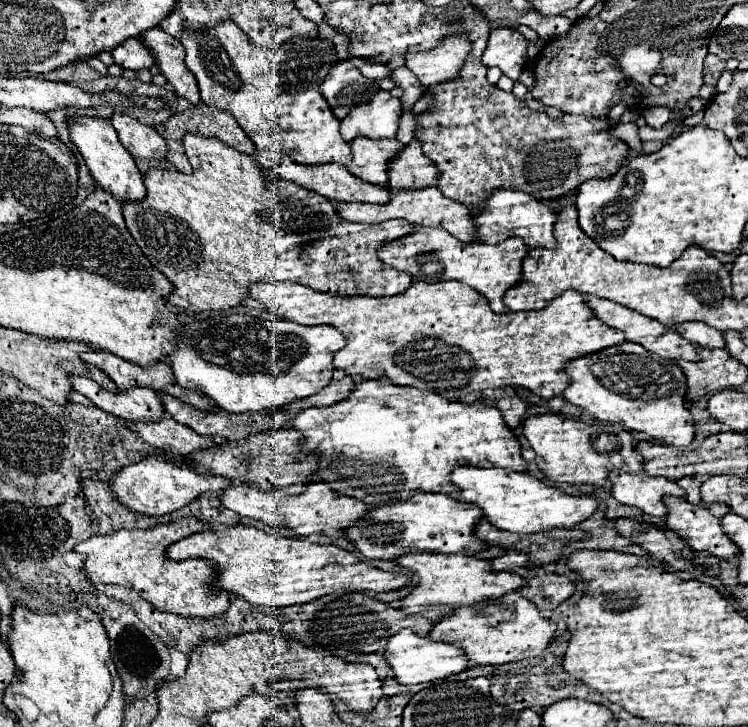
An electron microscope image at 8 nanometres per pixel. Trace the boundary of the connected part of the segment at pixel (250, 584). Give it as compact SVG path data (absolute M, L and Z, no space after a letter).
M230 526L224 530L204 530L192 534L168 548L168 558L208 558L220 568L216 586L232 592L250 604L286 608L294 604L306 604L326 594L340 590L360 592L390 592L410 584L408 572L384 572L362 560L352 552L342 550L334 544L314 544L302 538L284 538L278 534L262 532L254 526Z

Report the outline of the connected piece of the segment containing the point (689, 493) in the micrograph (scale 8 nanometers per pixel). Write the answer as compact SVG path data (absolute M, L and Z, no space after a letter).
M682 478L682 480L678 480L678 484L686 490L686 500L688 502L694 502L694 504L700 502L700 486L702 484L696 478Z

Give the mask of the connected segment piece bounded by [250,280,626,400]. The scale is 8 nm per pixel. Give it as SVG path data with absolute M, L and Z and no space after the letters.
M454 280L436 284L414 282L406 292L390 298L324 294L296 282L252 284L250 296L290 322L304 326L330 324L338 328L346 336L348 344L344 350L336 352L334 366L338 370L344 370L348 376L364 380L388 378L396 386L414 386L420 390L432 390L444 396L446 400L460 400L462 396L474 390L506 388L506 386L520 386L532 390L542 398L554 398L560 396L570 384L570 376L566 374L566 364L570 360L626 342L626 336L620 330L610 328L596 318L594 310L576 290L566 290L562 296L558 296L558 300L554 298L552 304L540 312L532 310L510 314L492 312L488 300L480 292Z

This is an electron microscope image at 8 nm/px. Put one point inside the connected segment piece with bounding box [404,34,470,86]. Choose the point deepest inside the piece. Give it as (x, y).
(436, 66)

